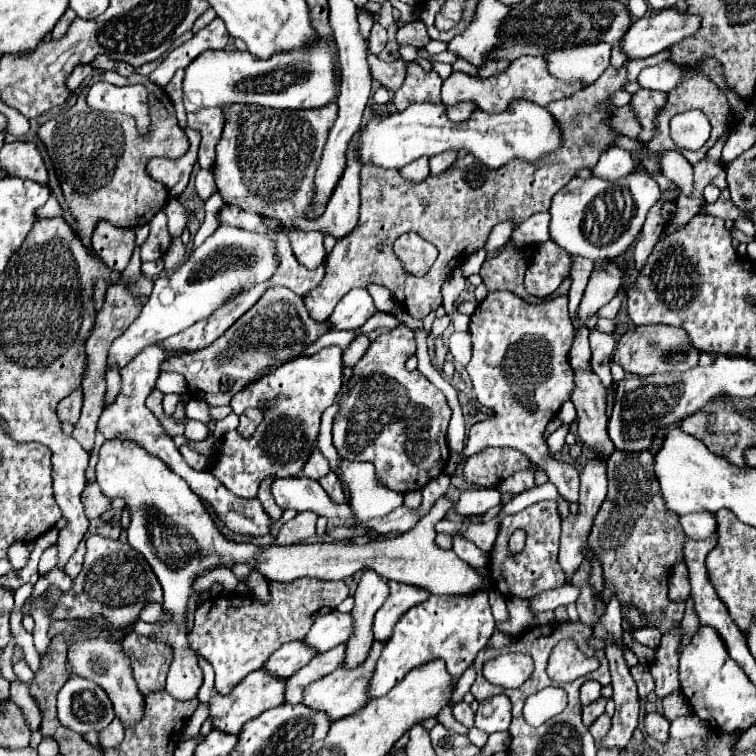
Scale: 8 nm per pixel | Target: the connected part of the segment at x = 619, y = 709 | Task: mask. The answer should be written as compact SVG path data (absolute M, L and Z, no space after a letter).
M606 643L606 657L610 661L610 675L614 687L612 699L616 703L616 713L612 717L612 729L604 739L604 747L624 749L632 737L632 731L638 727L640 697L630 669L622 657L622 651L616 645Z

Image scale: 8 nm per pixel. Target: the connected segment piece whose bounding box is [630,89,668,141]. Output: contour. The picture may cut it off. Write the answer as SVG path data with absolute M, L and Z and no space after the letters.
M640 89L638 93L632 95L630 105L634 107L638 119L644 125L644 131L640 133L640 141L652 139L652 135L656 133L656 115L660 113L660 107L664 107L664 99L668 99L666 93L648 91L648 89Z

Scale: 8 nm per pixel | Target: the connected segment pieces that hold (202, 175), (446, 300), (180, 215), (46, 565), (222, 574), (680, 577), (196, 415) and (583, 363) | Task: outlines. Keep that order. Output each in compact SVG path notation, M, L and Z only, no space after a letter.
M212 167L210 169L200 169L196 173L196 193L206 201L214 191L216 191L216 181L214 181Z
M458 265L442 287L442 305L444 305L446 313L452 313L456 309L456 301L458 301L460 293L464 291L464 285L466 285L466 277L462 275L462 265Z
M170 199L168 205L164 207L164 213L168 215L168 231L170 231L170 235L172 237L180 237L184 227L186 227L186 223L188 223L186 209L176 199Z
M52 545L52 547L44 549L44 553L42 553L42 557L40 557L40 565L38 565L38 569L40 569L40 575L48 573L48 571L50 571L50 569L56 565L56 555L58 555L58 551L56 551L56 545Z
M220 565L220 567L216 567L216 569L212 569L212 571L204 573L204 575L200 575L200 577L194 581L192 591L194 591L194 593L200 593L200 591L204 591L204 589L210 589L212 585L222 585L226 591L234 591L234 589L238 587L238 577L232 573L230 567Z
M678 563L678 565L674 567L674 571L676 571L676 577L670 577L670 579L668 579L668 587L670 587L668 595L670 595L672 601L684 601L684 599L688 597L688 593L690 593L690 583L688 583L686 565L684 565L684 563Z
M192 399L192 401L186 405L186 415L188 415L190 419L202 421L204 425L210 425L210 427L216 423L216 421L212 419L212 415L210 415L210 407L208 407L204 401Z
M582 329L580 335L574 339L574 345L568 353L568 361L574 369L586 369L592 371L590 365L590 345L588 345L588 329Z

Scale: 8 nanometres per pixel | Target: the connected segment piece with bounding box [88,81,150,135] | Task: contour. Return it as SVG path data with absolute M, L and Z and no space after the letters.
M94 83L88 91L88 105L96 111L106 113L126 113L136 119L140 135L148 133L148 95L142 85L116 87L110 83Z

